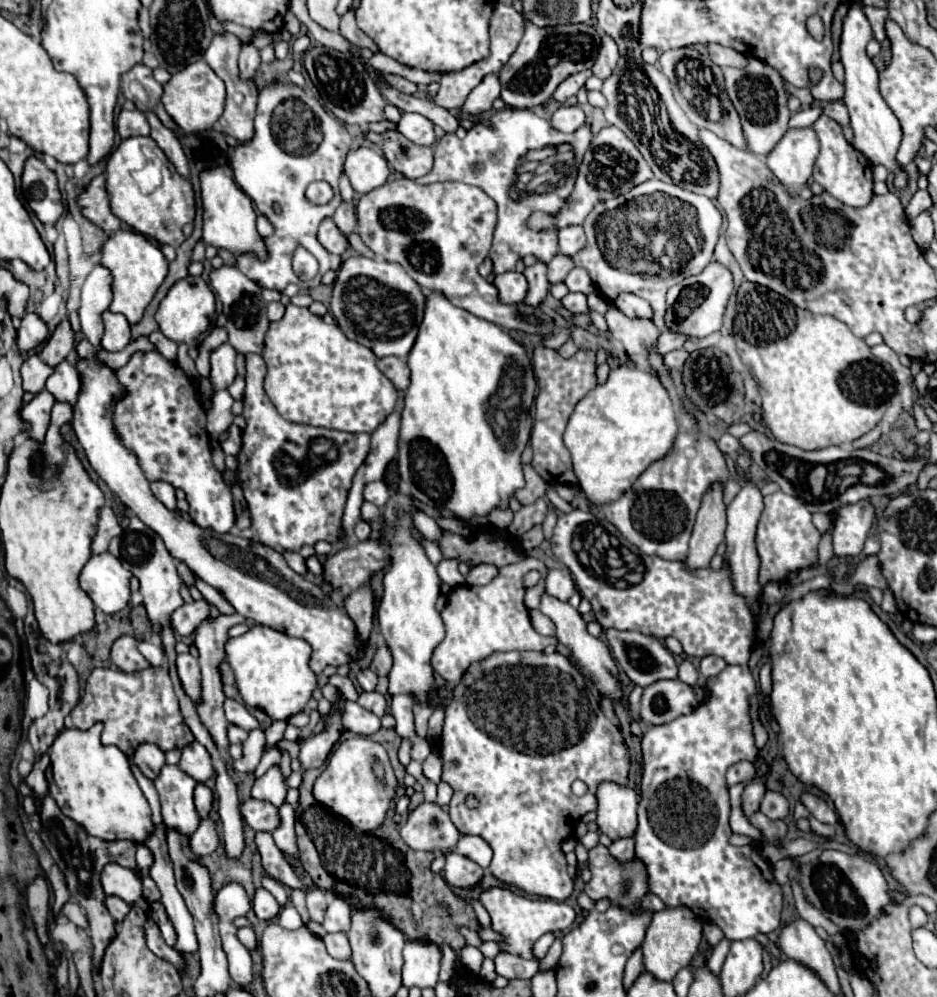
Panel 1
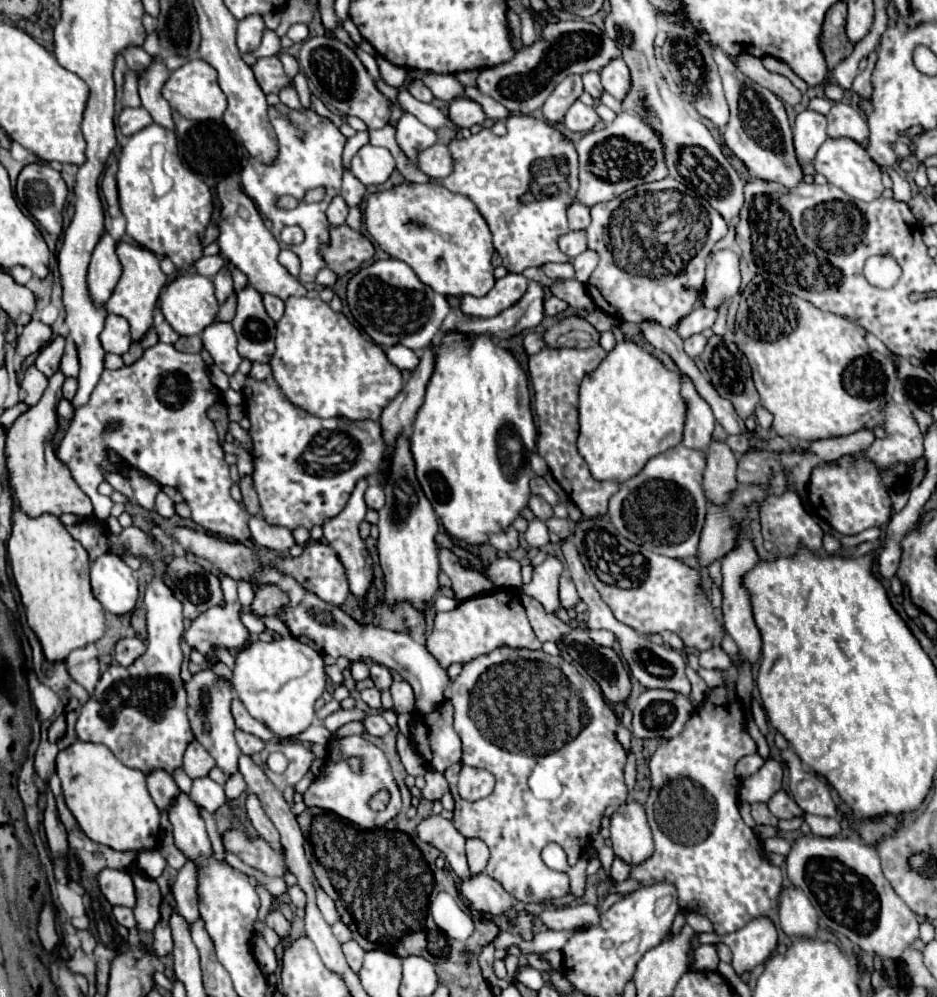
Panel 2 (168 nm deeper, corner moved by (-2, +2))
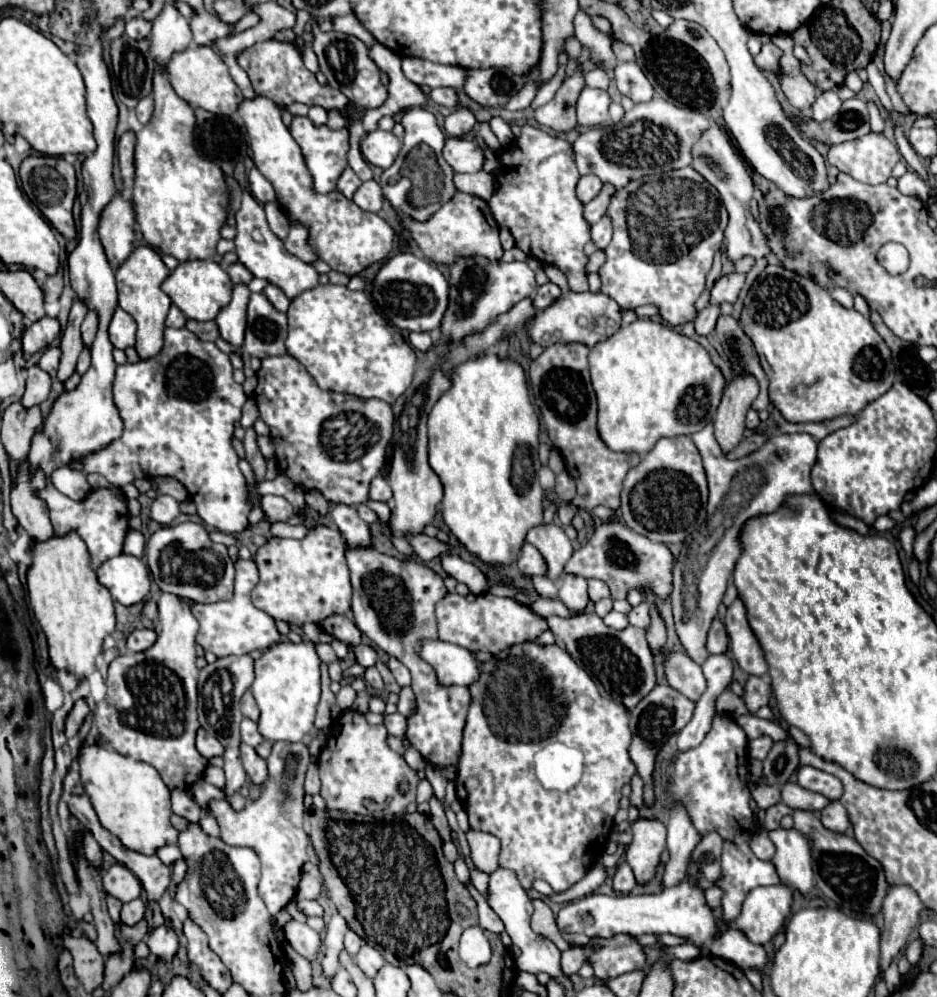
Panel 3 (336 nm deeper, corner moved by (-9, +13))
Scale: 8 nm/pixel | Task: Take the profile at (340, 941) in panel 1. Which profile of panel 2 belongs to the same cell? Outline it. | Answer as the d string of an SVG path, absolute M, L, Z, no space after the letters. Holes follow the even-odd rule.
M350 939L350 941L342 943L342 953L344 953L344 957L346 957L346 961L348 961L350 969L358 973L358 971L360 971L360 965L362 965L364 949L362 949L354 939Z

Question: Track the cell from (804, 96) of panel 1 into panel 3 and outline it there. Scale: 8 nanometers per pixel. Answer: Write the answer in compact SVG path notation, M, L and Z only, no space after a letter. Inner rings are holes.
M767 42L763 44L761 52L755 56L755 66L759 70L765 70L765 72L771 72L771 74L779 74L779 58L783 56L783 52L773 44L773 42Z

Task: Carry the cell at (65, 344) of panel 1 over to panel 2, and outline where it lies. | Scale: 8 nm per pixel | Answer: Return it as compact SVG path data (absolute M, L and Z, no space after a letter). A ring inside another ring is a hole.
M56 337L52 339L36 357L36 367L46 375L46 377L52 377L56 371L58 371L58 365L60 365L60 357L64 353L64 343L66 339L64 337Z

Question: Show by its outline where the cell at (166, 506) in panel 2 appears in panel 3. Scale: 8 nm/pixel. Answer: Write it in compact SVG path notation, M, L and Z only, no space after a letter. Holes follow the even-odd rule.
M157 496L157 500L151 506L151 518L163 526L171 524L179 514L179 502L171 496Z

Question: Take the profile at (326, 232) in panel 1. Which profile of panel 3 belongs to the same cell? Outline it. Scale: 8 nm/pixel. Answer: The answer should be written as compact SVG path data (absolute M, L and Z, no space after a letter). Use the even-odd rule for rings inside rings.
M347 166L347 168L343 170L343 174L339 176L339 180L337 180L337 190L339 190L341 194L345 194L347 198L351 198L359 186L361 186L359 176Z

